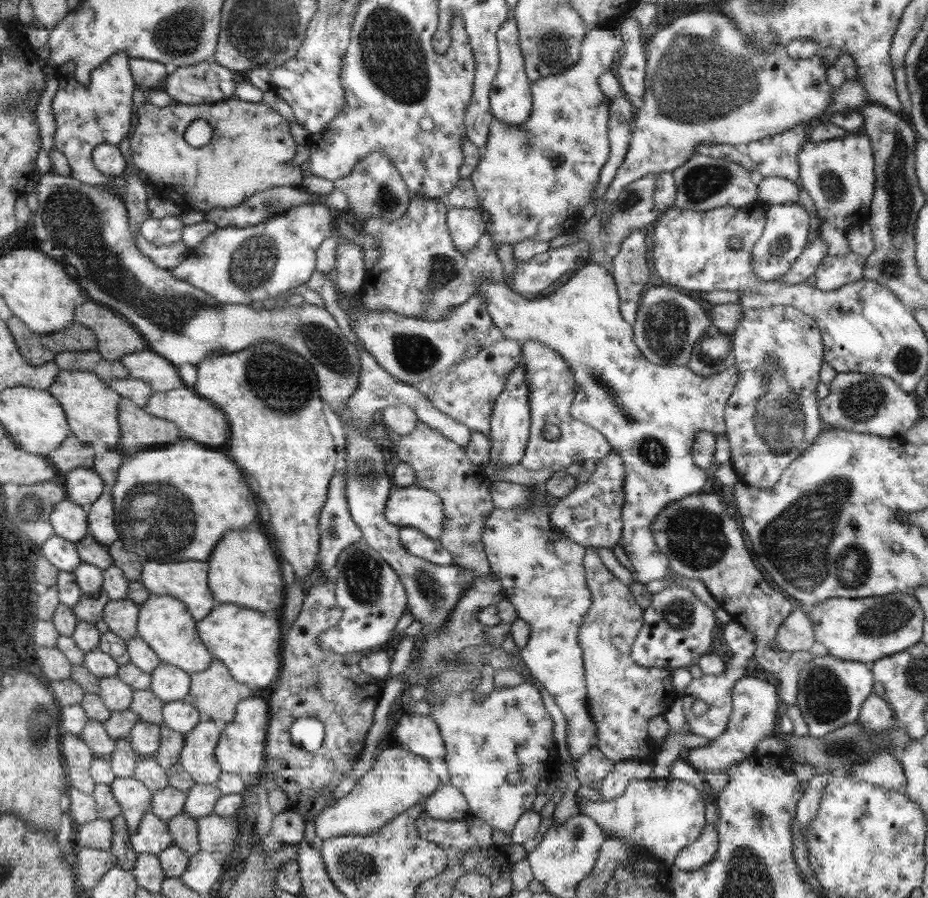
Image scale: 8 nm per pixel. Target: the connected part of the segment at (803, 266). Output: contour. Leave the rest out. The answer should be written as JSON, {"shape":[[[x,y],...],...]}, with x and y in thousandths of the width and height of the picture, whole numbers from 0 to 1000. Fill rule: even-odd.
{"shape":[[[881,259],[879,267],[875,268],[875,271],[870,271],[867,278],[862,283],[862,286],[856,291],[851,301],[849,301],[847,305],[844,305],[839,312],[834,313],[841,313],[847,316],[862,316],[869,314],[870,310],[879,303],[881,295],[890,288],[890,281],[892,281],[892,273],[890,273],[890,268],[886,268]]]}

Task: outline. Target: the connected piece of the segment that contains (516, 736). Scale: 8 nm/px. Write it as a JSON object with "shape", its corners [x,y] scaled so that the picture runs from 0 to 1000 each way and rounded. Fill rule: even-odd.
{"shape":[[[563,759],[563,762],[557,762],[556,764],[545,766],[545,765],[532,765],[530,771],[524,775],[524,777],[519,777],[513,769],[512,764],[508,767],[502,767],[497,772],[485,772],[481,774],[471,785],[466,785],[463,788],[462,797],[468,801],[472,812],[474,812],[474,816],[476,816],[476,823],[480,829],[480,841],[478,849],[481,849],[481,855],[483,855],[483,860],[486,866],[486,873],[489,874],[494,880],[500,885],[502,893],[504,894],[504,906],[511,908],[513,911],[523,913],[526,918],[529,918],[529,921],[537,922],[537,924],[541,924],[541,927],[545,927],[545,929],[551,930],[553,928],[553,922],[555,918],[558,915],[558,912],[565,904],[573,901],[573,894],[578,889],[578,876],[584,869],[594,870],[597,867],[601,867],[603,857],[606,857],[606,845],[601,842],[601,837],[599,836],[599,831],[596,824],[596,812],[597,806],[595,804],[595,798],[591,792],[588,792],[588,787],[586,787],[586,783],[584,782],[584,774],[582,774],[582,769],[570,759]],[[554,862],[560,862],[560,871],[550,871],[547,869],[547,864],[554,864]]]}

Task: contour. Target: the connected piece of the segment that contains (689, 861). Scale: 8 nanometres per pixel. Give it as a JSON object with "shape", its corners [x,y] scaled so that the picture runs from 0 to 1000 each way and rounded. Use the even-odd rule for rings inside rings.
{"shape":[[[761,918],[750,938],[737,943],[725,962],[735,970],[750,970],[765,960],[775,943],[775,929],[772,919]]]}

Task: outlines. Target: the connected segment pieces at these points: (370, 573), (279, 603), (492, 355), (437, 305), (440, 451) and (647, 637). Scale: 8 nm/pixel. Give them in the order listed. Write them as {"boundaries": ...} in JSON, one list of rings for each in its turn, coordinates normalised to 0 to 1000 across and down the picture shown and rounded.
{"boundaries":[[[[392,601],[375,607],[363,621],[359,636],[362,653],[362,671],[369,679],[367,690],[361,699],[345,706],[344,720],[351,727],[373,729],[376,727],[401,726],[408,720],[419,720],[419,712],[426,706],[427,697],[440,677],[438,656],[425,634]]],[[[276,580],[265,590],[241,592],[223,624],[223,649],[232,669],[254,673],[288,685],[298,685],[307,670],[309,655],[304,645],[301,619],[295,617],[296,614],[292,598],[280,591]]],[[[545,375],[539,376],[530,385],[510,391],[489,408],[478,421],[466,427],[455,439],[458,439],[474,459],[482,461],[491,470],[496,469],[506,477],[508,481],[518,481],[526,486],[529,478],[529,457],[537,440],[543,435],[547,420],[561,403],[561,392],[558,380]]],[[[444,217],[440,234],[429,245],[416,247],[402,241],[392,251],[387,252],[389,261],[403,263],[409,273],[409,285],[403,297],[397,301],[397,311],[386,326],[386,337],[393,343],[393,347],[418,344],[435,352],[459,351],[461,354],[474,356],[478,354],[481,346],[499,340],[508,330],[511,330],[520,307],[532,314],[543,314],[541,293],[534,283],[529,261],[522,259],[509,281],[496,283],[484,259],[481,245],[483,235],[484,228],[476,222]]],[[[455,469],[431,491],[422,492],[425,503],[432,514],[439,514],[448,529],[446,541],[469,548],[477,559],[478,581],[473,604],[487,618],[488,626],[510,637],[513,643],[529,637],[523,616],[519,594],[522,580],[533,567],[529,553],[531,537],[524,530],[522,518],[511,517],[501,500],[484,491],[470,478]]],[[[724,649],[704,661],[703,673],[694,679],[694,697],[681,716],[679,732],[692,743],[713,744],[722,748],[728,744],[752,741],[755,732],[766,722],[767,704],[772,696],[770,680],[752,669],[746,656]]]]}

